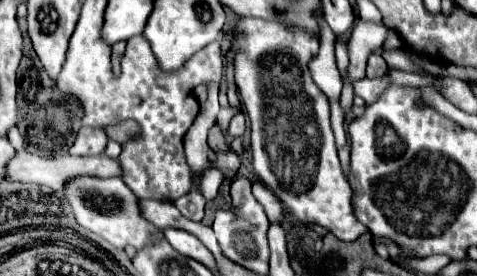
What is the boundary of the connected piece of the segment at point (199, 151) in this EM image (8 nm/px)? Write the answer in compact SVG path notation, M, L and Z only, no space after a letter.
M205 83L209 91L209 99L203 105L201 113L197 115L193 127L185 135L185 155L191 169L207 169L215 167L213 151L207 147L207 131L215 123L215 117L219 113L219 101L217 101L217 83Z

